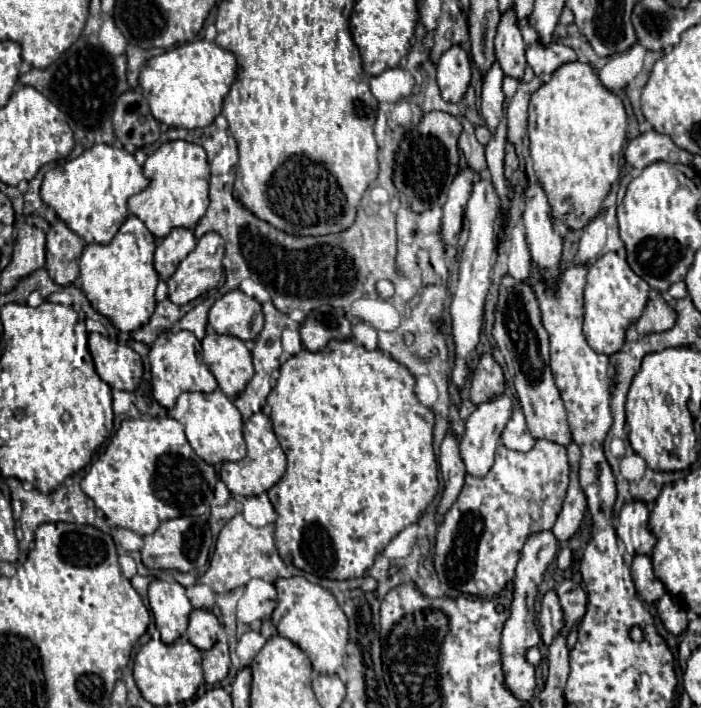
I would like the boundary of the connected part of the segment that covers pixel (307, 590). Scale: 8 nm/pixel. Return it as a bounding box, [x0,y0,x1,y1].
[272,576,348,674]

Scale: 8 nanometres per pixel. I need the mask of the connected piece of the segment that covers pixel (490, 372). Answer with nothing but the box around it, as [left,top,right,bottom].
[470,354,504,404]

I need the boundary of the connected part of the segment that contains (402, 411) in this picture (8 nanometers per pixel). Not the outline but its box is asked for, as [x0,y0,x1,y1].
[268,340,438,580]

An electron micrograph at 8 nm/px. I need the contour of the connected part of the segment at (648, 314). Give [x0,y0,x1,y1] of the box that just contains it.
[626,294,674,340]

